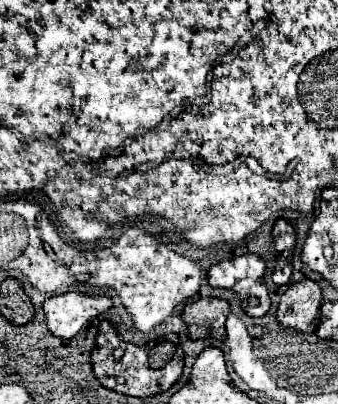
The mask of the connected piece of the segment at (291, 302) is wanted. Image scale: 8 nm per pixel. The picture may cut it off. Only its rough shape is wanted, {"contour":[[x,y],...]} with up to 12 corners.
{"contour":[[304,279],[280,297],[282,327],[314,333],[322,291]]}

